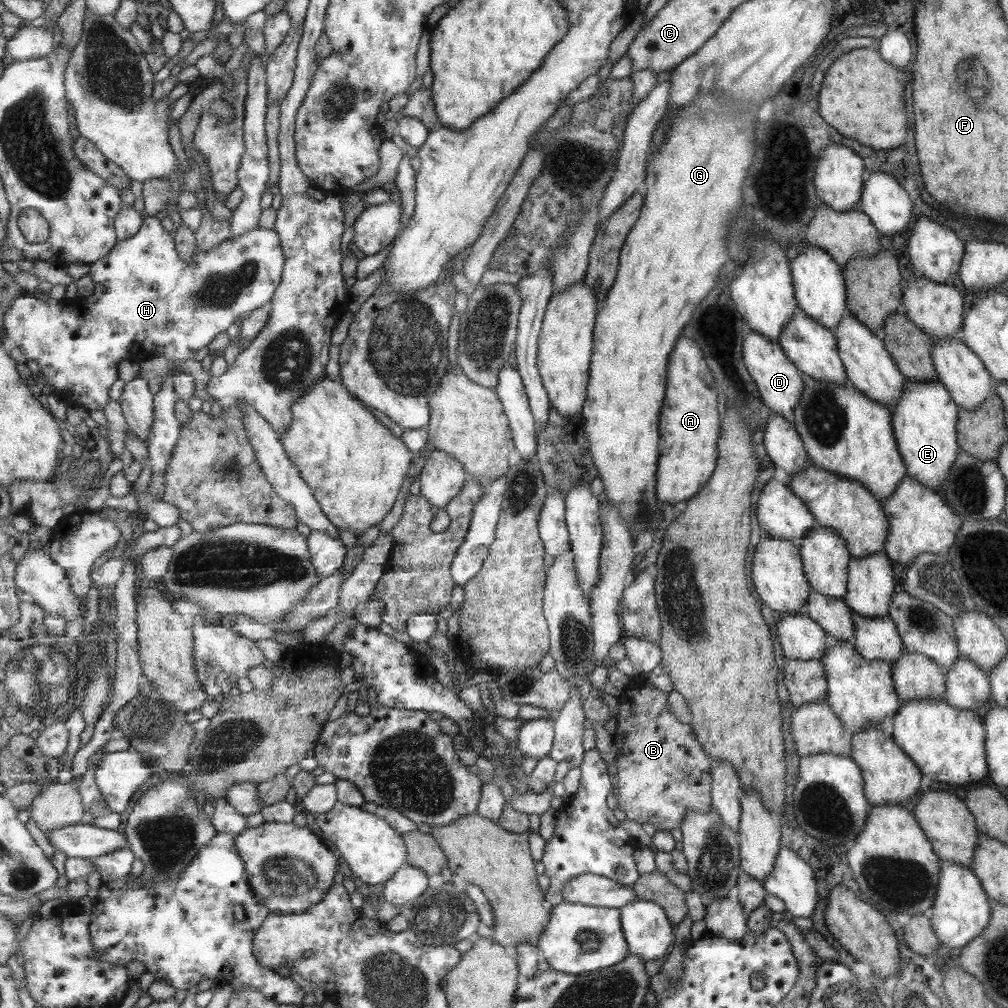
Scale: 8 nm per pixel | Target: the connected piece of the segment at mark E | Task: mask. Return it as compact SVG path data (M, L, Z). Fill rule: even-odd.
M939 380L906 384L898 402L890 408L893 432L907 467L907 476L923 486L937 489L937 492L946 484L950 468L961 451L957 442L958 409L948 389Z

